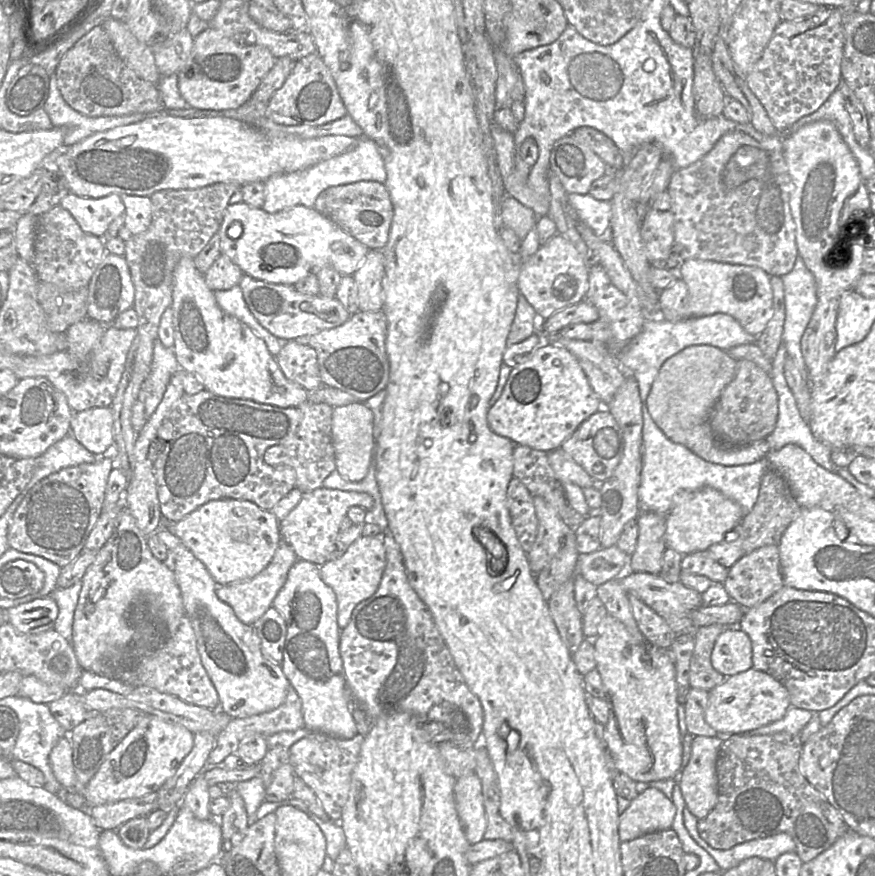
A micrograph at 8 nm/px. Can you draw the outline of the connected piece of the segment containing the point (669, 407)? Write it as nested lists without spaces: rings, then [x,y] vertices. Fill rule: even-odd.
[[[710,345],[689,346],[667,359],[659,370],[647,398],[648,411],[660,430],[674,443],[688,448],[700,458],[724,466],[752,464],[767,457],[767,439],[739,446],[720,444],[710,427],[712,410],[723,390],[736,375],[738,361]]]

